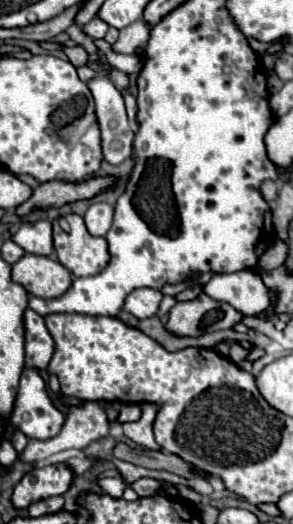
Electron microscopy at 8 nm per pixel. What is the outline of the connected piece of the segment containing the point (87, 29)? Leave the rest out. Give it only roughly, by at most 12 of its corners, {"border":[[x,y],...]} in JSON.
{"border":[[94,17],[82,29],[92,39],[104,39],[108,25]]}

